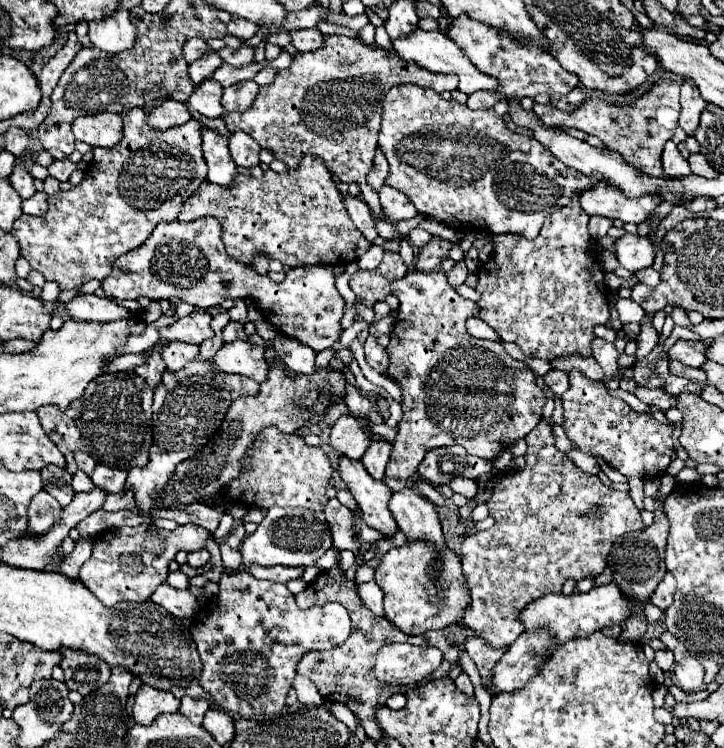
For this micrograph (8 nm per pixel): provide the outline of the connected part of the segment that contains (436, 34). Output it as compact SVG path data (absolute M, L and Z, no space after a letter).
M415 29L407 35L401 35L397 39L391 39L391 45L395 49L395 53L407 61L407 63L415 63L427 71L433 71L433 73L443 73L443 75L457 75L459 77L459 89L467 95L479 91L479 89L493 89L497 87L497 81L489 75L481 75L473 63L469 63L469 57L465 57L465 53L453 45L451 39L447 39L441 31L423 31L423 29Z

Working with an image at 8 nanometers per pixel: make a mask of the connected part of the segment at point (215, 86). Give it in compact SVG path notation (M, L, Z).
M205 79L203 83L197 85L197 89L193 91L187 103L199 115L217 119L225 115L225 107L221 105L221 95L223 95L223 87L213 79Z

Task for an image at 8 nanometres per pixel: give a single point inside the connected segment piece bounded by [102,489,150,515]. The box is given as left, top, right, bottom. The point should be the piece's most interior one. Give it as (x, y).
(121, 501)

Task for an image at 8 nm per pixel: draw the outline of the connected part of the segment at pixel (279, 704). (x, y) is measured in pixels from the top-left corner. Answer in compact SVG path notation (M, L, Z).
M245 571L221 575L219 587L221 591L199 611L199 615L191 623L191 635L203 661L201 685L205 687L205 691L209 691L209 695L217 703L217 709L237 713L243 719L279 713L285 707L289 689L293 687L293 679L297 675L295 667L299 659L309 651L331 651L345 643L351 633L351 619L341 603L315 605L303 611L297 607L293 593L289 593L283 583L259 581L249 577Z

